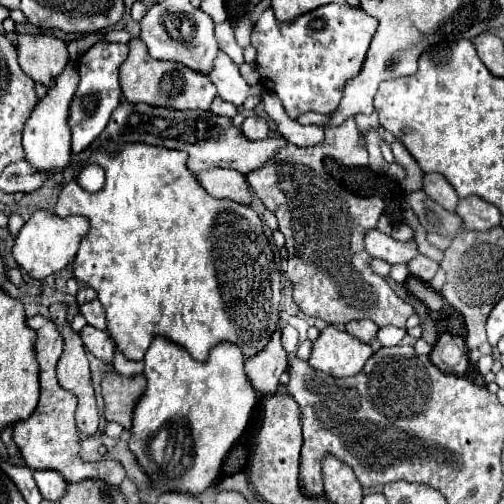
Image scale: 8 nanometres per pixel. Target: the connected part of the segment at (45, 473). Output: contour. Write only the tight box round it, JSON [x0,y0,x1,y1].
[33,469,65,501]

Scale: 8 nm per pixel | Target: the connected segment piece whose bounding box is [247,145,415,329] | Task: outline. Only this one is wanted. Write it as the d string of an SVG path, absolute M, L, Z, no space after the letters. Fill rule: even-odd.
M287 147L271 165L257 169L247 175L247 181L263 205L275 213L279 221L279 231L285 235L285 247L289 253L287 259L287 277L293 283L293 299L305 315L319 317L329 325L343 327L355 319L369 319L377 327L393 325L405 327L405 321L415 313L415 309L399 299L387 281L369 269L369 255L363 247L363 233L377 225L377 219L383 213L381 197L357 197L343 187L339 187L323 167L323 153L319 147Z

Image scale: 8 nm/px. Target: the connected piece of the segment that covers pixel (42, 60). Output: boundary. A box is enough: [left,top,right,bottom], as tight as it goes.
[17,35,69,89]

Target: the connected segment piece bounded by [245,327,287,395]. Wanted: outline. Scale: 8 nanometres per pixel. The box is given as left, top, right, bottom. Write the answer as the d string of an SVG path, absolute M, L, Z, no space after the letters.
M277 327L275 333L271 335L269 343L249 357L245 361L245 371L253 387L265 395L265 393L275 393L279 387L279 377L281 373L287 371L287 353L281 347L281 329Z

